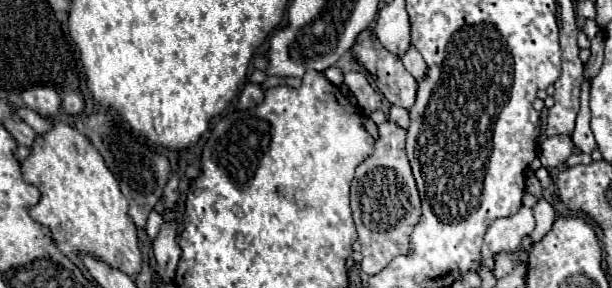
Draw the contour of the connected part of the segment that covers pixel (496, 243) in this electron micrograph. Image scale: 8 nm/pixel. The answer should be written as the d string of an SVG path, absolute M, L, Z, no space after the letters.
M525 206L513 216L495 220L485 234L485 242L481 248L483 262L489 268L493 268L493 254L517 250L521 238L531 234L533 228L535 228L533 212L531 212L531 208L525 208Z

